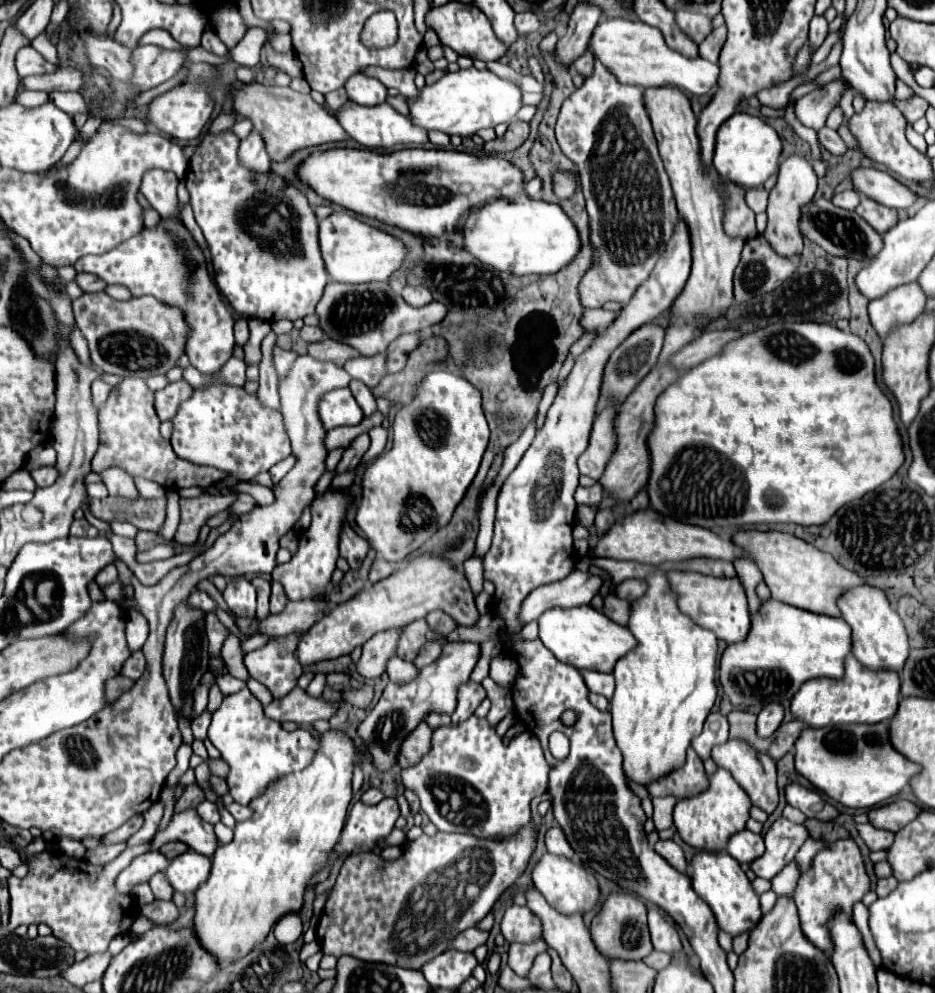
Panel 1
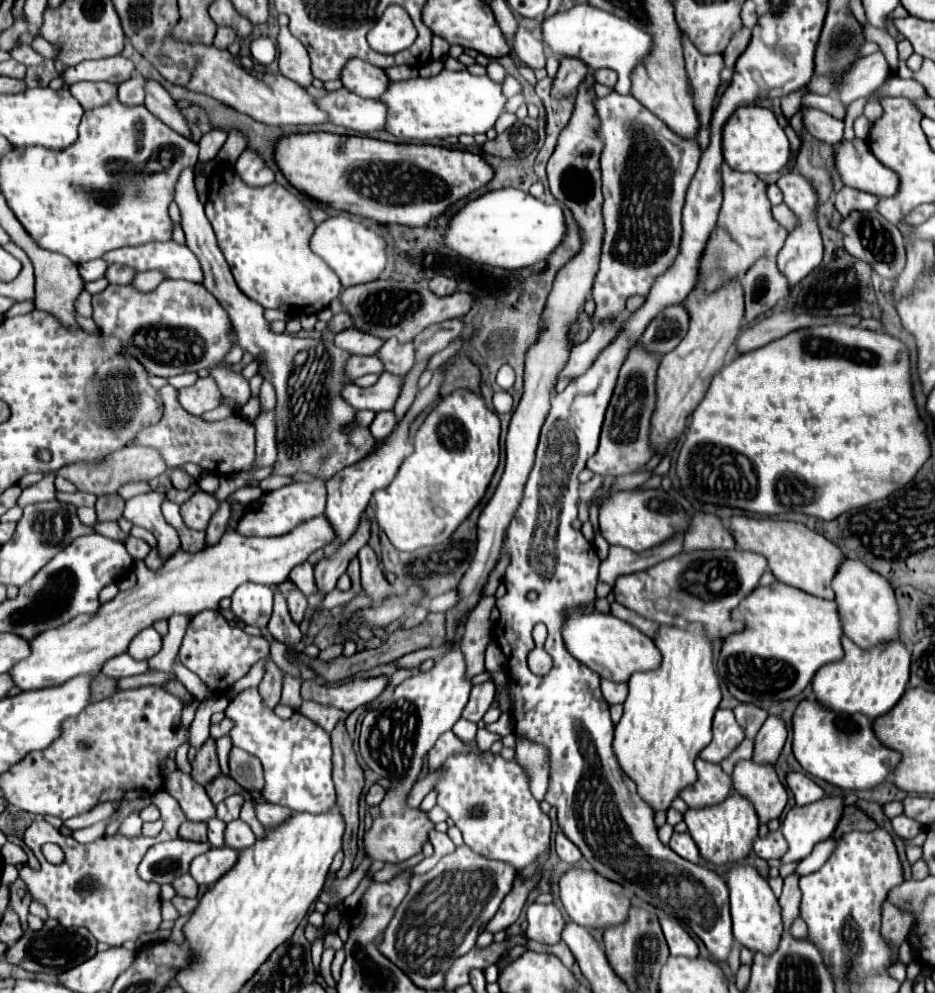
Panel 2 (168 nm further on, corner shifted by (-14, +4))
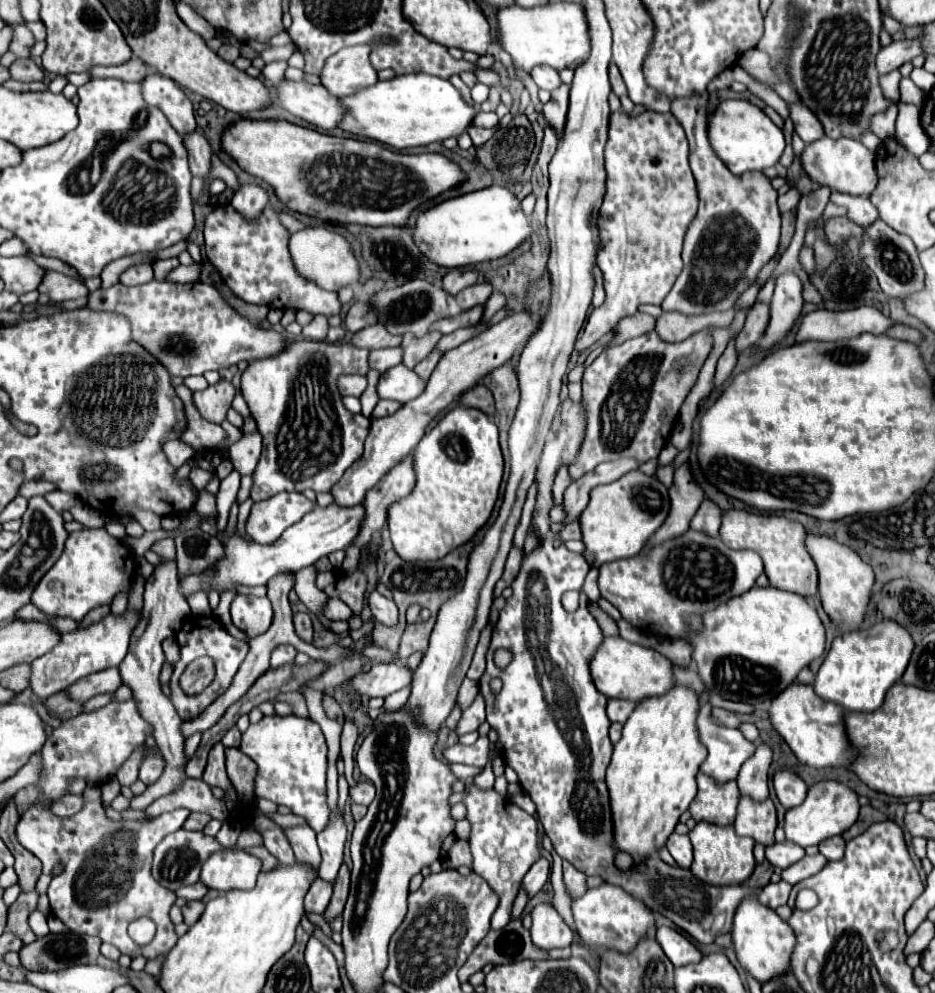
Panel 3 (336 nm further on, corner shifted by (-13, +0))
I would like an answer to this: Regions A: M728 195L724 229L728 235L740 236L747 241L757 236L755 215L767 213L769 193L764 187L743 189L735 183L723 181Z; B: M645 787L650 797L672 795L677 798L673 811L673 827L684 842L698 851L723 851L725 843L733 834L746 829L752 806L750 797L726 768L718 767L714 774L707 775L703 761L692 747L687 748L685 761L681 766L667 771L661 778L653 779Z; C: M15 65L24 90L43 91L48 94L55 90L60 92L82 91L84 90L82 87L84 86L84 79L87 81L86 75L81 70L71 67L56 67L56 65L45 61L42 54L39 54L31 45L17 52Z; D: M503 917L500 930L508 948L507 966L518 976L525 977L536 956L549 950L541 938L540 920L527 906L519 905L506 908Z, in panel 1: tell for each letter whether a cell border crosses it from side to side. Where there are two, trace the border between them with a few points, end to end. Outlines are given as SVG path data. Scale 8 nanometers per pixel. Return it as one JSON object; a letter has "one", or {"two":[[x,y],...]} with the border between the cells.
{"A":{"two":[[745,189],[743,200],[755,214]]},"B":{"two":[[709,776],[708,785],[702,790],[688,797],[677,799]]},"C":{"two":[[57,67],[51,73],[27,75],[21,79]]},"D":{"two":[[540,938],[528,942],[509,942],[506,944]]}}

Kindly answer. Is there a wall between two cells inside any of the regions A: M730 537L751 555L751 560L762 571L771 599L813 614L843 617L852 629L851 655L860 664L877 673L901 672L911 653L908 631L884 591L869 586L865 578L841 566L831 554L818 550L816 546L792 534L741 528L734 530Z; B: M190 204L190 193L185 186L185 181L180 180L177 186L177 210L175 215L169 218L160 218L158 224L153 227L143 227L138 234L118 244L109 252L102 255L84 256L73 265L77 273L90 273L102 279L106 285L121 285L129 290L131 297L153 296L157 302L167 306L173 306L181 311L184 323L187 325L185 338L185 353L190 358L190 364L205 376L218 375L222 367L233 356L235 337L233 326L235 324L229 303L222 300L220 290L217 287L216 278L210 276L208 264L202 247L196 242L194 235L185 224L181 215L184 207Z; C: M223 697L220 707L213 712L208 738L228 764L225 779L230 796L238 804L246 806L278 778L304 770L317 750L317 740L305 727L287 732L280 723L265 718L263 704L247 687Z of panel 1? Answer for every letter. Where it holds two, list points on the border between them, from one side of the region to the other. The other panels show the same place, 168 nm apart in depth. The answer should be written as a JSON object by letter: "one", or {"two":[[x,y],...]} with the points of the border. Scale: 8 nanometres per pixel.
{"A":{"two":[[864,582],[862,585],[850,588],[838,600],[839,610],[843,616]]},"B":"one","C":"one"}

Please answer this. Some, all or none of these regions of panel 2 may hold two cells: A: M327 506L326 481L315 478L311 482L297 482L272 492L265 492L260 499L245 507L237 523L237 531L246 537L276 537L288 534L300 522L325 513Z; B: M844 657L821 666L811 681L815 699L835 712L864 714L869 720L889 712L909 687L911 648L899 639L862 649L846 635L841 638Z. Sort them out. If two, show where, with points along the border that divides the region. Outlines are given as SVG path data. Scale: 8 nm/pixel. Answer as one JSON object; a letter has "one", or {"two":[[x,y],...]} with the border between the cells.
{"A":"one","B":"one"}

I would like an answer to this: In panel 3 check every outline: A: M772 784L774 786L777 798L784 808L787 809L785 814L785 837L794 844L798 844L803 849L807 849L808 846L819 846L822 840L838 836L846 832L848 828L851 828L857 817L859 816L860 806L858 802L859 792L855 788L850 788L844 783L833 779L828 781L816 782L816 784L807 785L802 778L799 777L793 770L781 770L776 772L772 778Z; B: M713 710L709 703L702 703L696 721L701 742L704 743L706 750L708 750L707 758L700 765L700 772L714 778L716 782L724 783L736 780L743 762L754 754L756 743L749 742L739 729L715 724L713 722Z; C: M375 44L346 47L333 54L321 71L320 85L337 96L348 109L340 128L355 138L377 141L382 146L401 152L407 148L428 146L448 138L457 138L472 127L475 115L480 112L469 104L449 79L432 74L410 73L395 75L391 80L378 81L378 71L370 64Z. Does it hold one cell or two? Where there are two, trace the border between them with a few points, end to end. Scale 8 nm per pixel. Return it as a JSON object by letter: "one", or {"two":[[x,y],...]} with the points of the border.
{"A":{"two":[[810,785],[804,799],[798,805],[787,809]]},"B":"one","C":{"two":[[378,81],[359,91],[341,99]]}}

